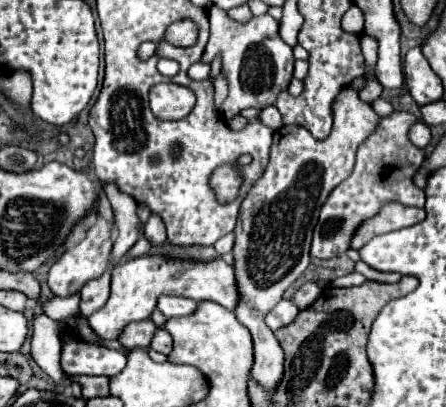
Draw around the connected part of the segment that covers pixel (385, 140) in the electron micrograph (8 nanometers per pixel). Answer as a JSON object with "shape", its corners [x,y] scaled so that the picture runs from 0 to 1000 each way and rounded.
{"shape":[[[886,270],[881,280],[850,290],[845,319],[800,369],[791,428],[738,477],[720,511],[697,600],[702,634],[742,639],[774,624],[783,614],[783,585],[791,585],[800,555],[850,526],[854,506],[872,496],[935,511],[953,506],[953,472],[926,452],[926,432],[953,393],[953,369],[926,359],[917,344],[917,314],[930,300],[939,300],[935,285],[908,270]]]}

